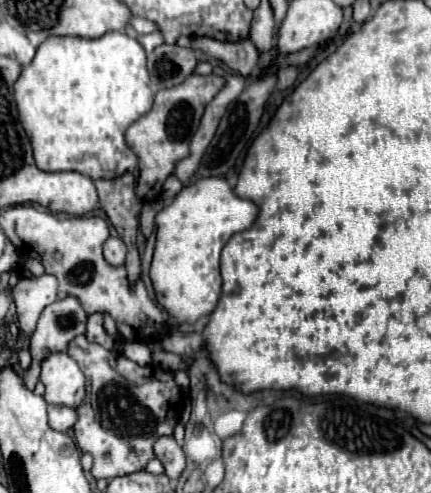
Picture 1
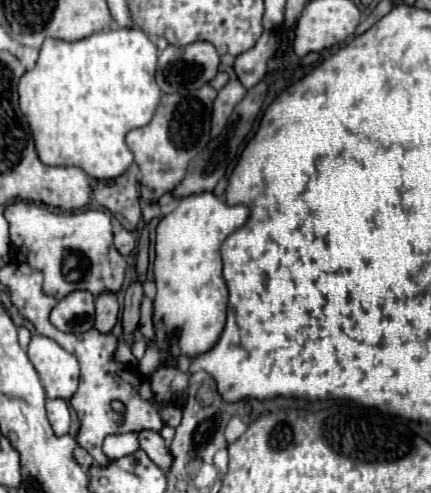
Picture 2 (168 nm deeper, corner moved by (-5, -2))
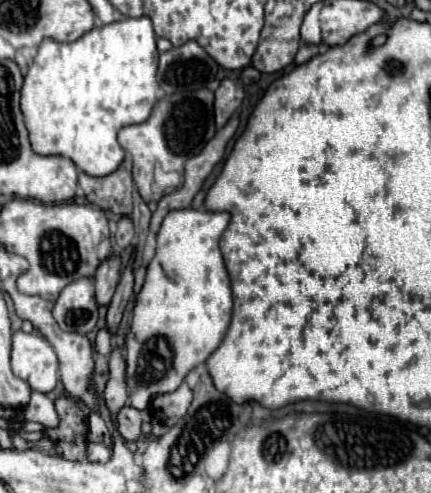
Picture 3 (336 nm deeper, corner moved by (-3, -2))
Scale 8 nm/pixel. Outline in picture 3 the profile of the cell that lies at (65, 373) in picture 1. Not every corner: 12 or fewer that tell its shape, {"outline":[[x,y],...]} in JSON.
{"outline":[[16,331],[12,371],[40,393],[54,391],[56,351],[40,333]]}

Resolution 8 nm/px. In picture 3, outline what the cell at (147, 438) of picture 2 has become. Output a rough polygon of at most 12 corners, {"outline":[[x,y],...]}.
{"outline":[[126,407],[118,413],[118,429],[126,441],[142,437],[150,411]]}

